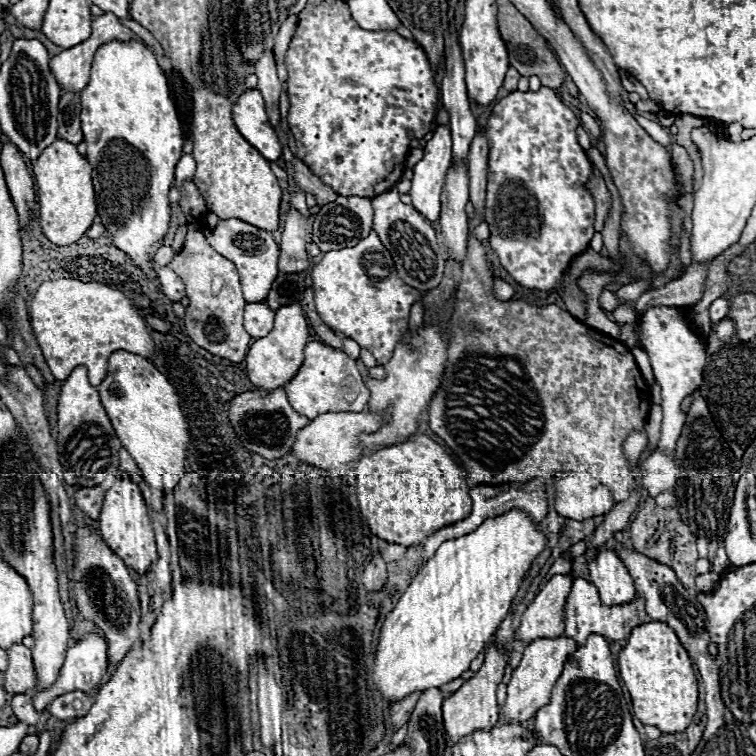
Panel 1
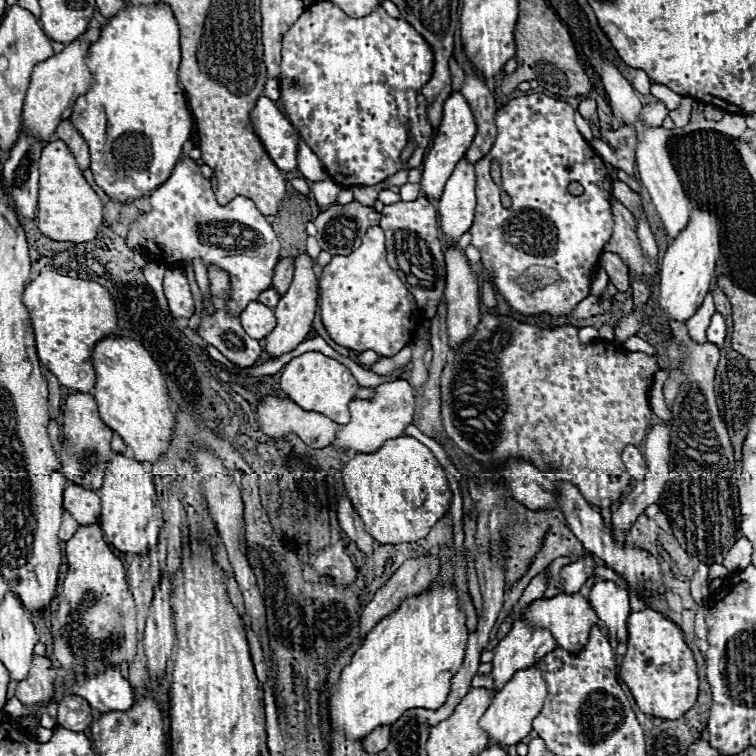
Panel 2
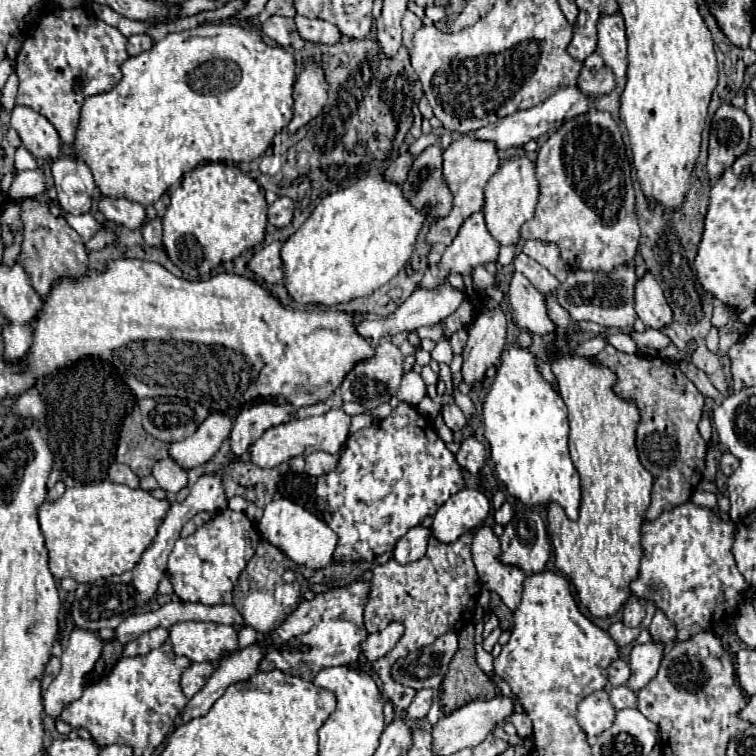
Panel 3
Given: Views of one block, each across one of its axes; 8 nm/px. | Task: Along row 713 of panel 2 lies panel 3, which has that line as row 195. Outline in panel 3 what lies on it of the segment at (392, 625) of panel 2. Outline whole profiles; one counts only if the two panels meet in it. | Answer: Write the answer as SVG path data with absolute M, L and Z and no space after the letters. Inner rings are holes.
M384 174L366 176L344 190L328 194L282 248L288 294L298 304L324 306L370 296L410 260L428 212L430 206L424 206L424 210L414 208L402 196L400 184L386 180Z

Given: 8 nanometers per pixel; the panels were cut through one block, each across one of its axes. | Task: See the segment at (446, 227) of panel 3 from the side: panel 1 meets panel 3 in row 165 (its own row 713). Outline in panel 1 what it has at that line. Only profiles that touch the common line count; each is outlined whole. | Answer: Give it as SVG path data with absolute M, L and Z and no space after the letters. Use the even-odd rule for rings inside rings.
M492 642L490 648L486 650L486 660L482 668L476 672L476 676L466 680L452 696L444 700L444 726L452 744L456 744L466 734L472 734L476 730L490 730L496 726L500 716L500 708L496 704L496 688L502 682L508 660L510 660L510 650L504 648L504 644L500 642Z

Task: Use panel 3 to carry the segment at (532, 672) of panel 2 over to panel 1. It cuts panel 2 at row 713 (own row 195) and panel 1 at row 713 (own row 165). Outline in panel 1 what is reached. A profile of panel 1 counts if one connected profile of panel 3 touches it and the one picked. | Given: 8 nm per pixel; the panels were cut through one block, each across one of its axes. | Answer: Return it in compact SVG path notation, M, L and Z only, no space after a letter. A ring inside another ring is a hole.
M558 636L558 638L536 638L534 642L528 644L528 648L522 654L522 660L518 664L518 668L512 672L512 680L508 682L508 696L506 696L506 704L502 708L502 714L508 720L516 720L516 722L526 722L528 718L534 716L534 712L542 706L546 706L550 702L550 692L552 686L556 684L568 656L572 652L576 652L580 646L566 638L566 636Z

